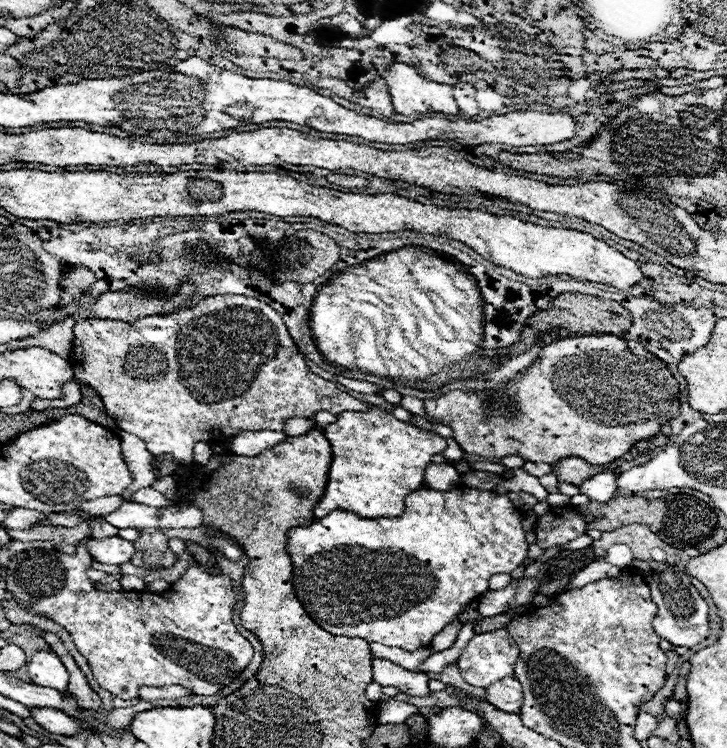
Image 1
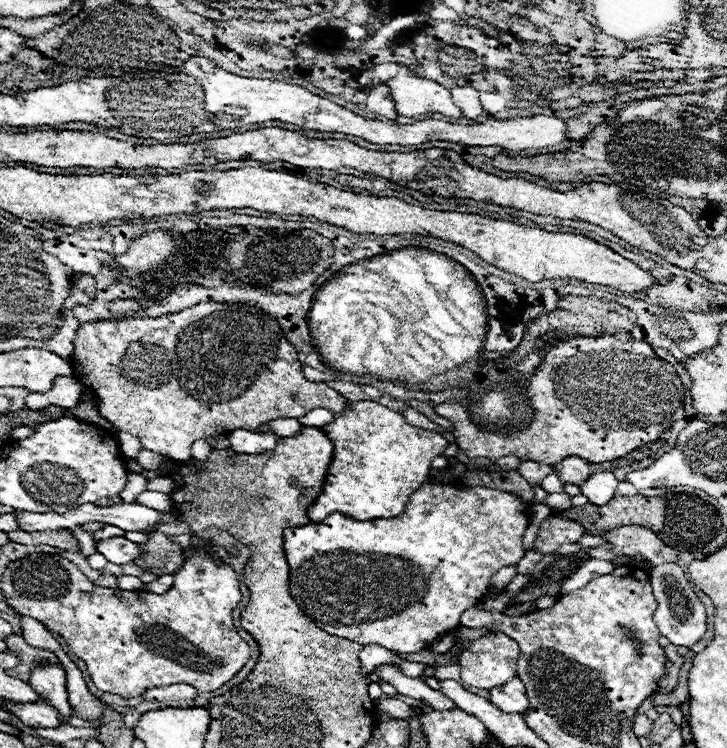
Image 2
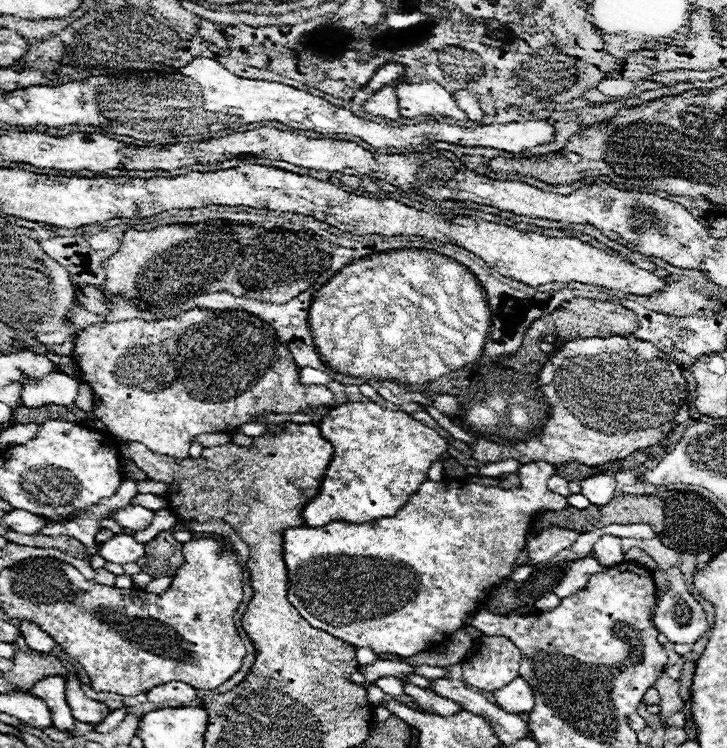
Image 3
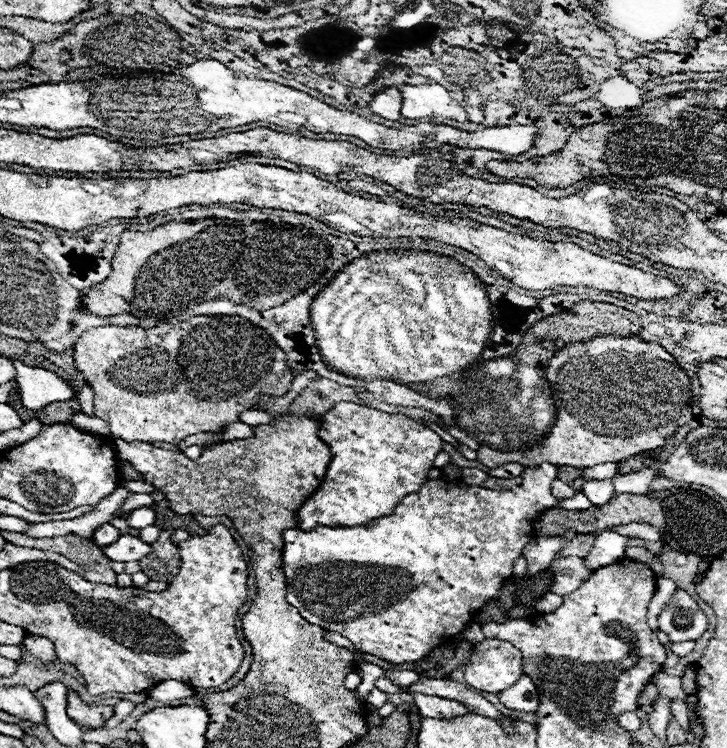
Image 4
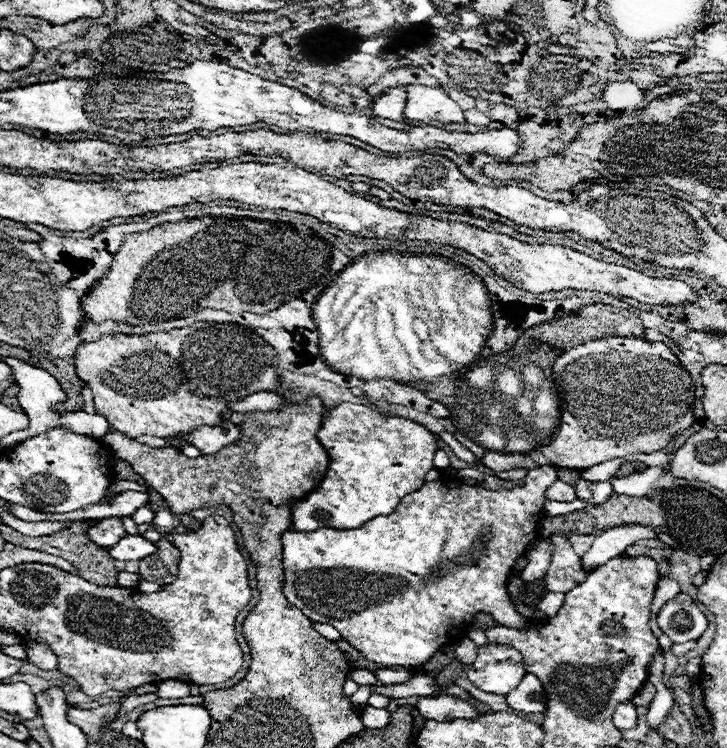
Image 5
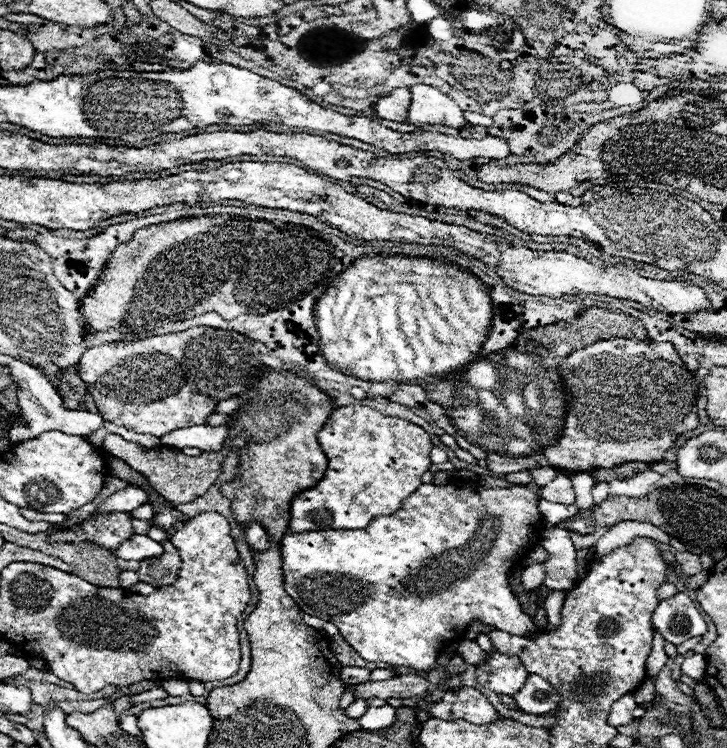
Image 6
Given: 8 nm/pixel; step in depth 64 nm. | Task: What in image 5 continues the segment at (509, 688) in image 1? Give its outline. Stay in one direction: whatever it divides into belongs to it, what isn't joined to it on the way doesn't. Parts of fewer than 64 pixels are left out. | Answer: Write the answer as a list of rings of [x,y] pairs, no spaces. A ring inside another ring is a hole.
[[[526,674],[526,678],[522,678],[522,682],[510,694],[506,694],[506,704],[524,714],[544,712],[544,688],[540,680],[532,674]]]

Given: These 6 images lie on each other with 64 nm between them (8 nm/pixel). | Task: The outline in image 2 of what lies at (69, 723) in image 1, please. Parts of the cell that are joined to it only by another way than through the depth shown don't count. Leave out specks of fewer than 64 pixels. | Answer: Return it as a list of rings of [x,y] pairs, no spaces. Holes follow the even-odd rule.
[[[30,702],[30,704],[12,704],[4,706],[4,710],[16,714],[26,726],[36,726],[36,728],[58,728],[62,724],[58,710],[52,708],[50,704],[44,702]]]

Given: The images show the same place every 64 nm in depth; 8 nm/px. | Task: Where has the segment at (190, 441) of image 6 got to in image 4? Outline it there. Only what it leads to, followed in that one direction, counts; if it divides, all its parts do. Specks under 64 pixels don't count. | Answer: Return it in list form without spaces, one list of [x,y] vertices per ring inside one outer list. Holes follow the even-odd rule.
[[[236,422],[236,424],[230,424],[226,430],[220,432],[224,436],[224,440],[240,440],[240,438],[252,438],[254,434],[254,428],[250,424],[244,424],[244,422]]]

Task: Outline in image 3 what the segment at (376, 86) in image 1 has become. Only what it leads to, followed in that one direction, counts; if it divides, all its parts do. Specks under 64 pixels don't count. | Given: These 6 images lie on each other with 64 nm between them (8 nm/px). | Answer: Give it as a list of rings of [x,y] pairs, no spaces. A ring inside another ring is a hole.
[[[382,86],[380,90],[376,90],[370,100],[362,106],[366,112],[374,114],[374,116],[382,116],[388,120],[398,120],[398,98],[394,94],[394,88],[390,86]]]

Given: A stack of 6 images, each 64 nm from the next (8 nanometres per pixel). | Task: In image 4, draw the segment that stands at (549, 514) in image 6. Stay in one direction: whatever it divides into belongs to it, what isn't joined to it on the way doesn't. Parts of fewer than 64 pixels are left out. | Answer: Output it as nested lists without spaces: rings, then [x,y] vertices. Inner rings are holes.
[[[576,492],[572,498],[560,502],[560,508],[564,508],[564,510],[586,510],[590,506],[592,506],[592,503],[582,492]]]

